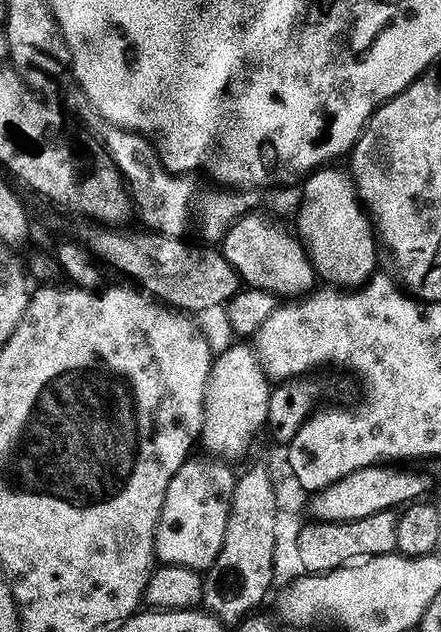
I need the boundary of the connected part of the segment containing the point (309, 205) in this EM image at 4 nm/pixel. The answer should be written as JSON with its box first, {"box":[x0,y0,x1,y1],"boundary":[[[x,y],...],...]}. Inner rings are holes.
{"box":[298,164,377,288],"boundary":[[[328,164],[307,175],[303,186],[303,203],[299,202],[299,230],[298,237],[306,250],[307,258],[316,275],[323,278],[324,283],[335,288],[354,288],[362,286],[372,274],[376,273],[375,246],[377,250],[377,234],[371,225],[370,217],[359,200],[359,194],[355,190],[355,180],[346,169],[338,170],[338,165]]]}

